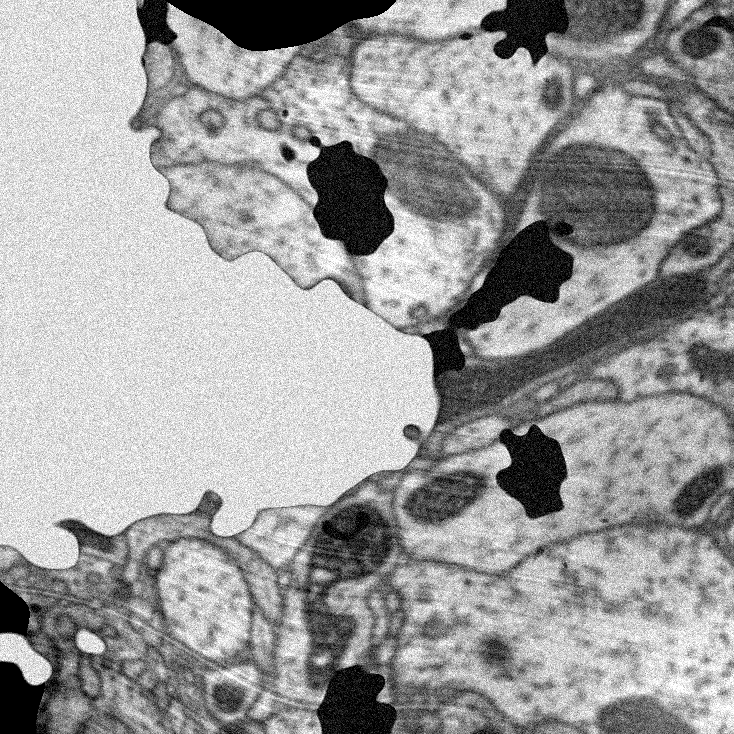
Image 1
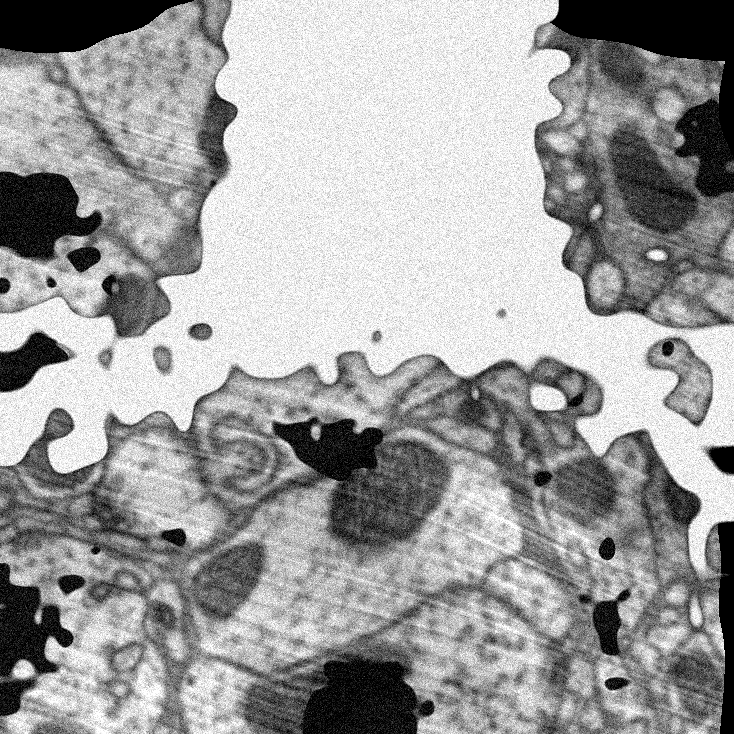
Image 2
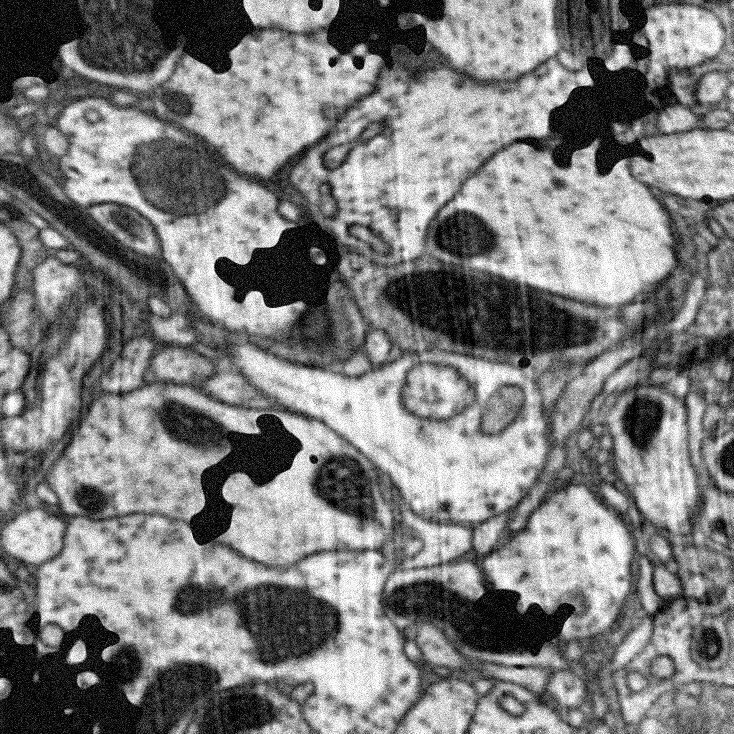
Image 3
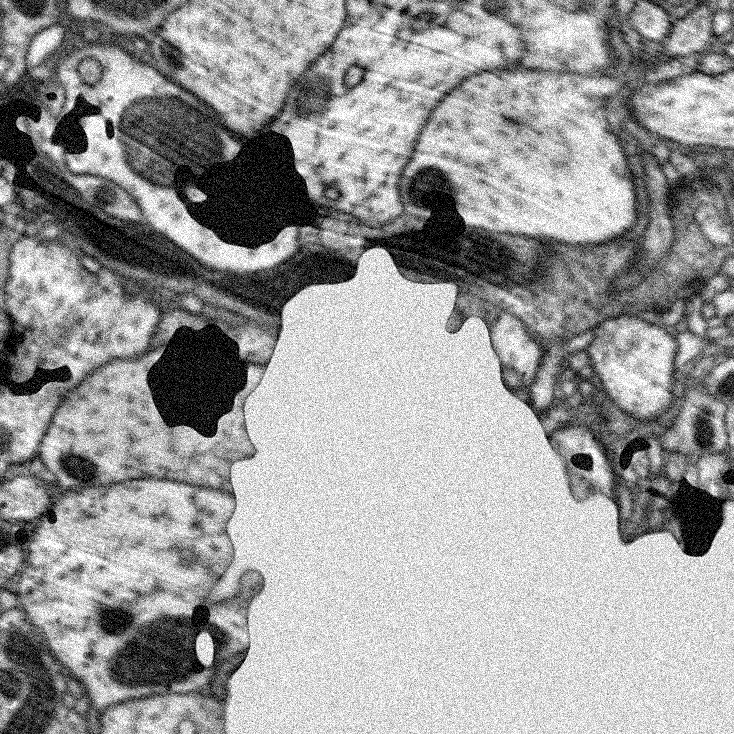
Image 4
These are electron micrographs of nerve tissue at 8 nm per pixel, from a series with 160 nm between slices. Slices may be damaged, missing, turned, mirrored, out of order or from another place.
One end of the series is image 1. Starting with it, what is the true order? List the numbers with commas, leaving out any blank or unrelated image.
1, 4, 3, 2

